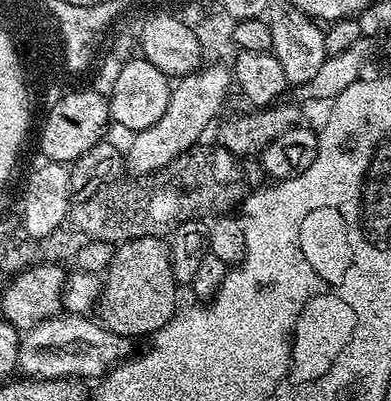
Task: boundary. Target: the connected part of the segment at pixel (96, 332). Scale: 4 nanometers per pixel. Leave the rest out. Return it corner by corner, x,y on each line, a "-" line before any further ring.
63,313
27,329
19,339
17,369
25,377
38,380
101,378
110,371
116,355
123,352
125,337
108,331
87,315

